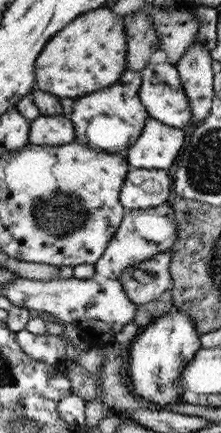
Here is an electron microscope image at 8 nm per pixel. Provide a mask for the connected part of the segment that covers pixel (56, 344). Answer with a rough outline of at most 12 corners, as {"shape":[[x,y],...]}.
{"shape":[[28,330],[16,334],[33,360],[56,366],[67,357],[64,340]]}

